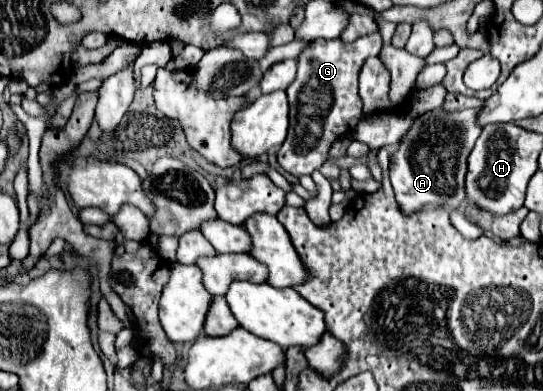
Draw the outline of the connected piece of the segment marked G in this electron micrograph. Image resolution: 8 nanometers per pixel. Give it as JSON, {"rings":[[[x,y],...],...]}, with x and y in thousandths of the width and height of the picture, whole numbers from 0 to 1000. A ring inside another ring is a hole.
{"rings":[[[698,79],[661,95],[657,105],[650,105],[650,115],[635,115],[628,100],[610,100],[610,105],[584,100],[584,105],[573,105],[569,120],[547,146],[547,202],[529,228],[532,340],[510,391],[510,412],[529,442],[536,442],[543,453],[573,448],[580,432],[587,432],[602,412],[602,386],[606,386],[610,366],[617,355],[624,355],[628,345],[646,340],[657,325],[657,315],[665,309],[665,248],[661,248],[661,217],[657,217],[661,182],[676,146],[698,141],[702,115],[705,115],[705,105],[702,105]]]}

